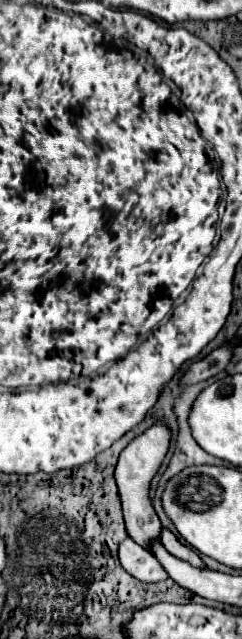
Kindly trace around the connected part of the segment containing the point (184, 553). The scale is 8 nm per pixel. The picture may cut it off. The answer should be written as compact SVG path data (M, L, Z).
M161 529L161 543L165 545L165 549L171 553L171 555L177 555L179 559L185 559L187 563L193 563L193 567L203 567L203 561L201 557L191 549L187 547L185 543L181 543L169 529Z

